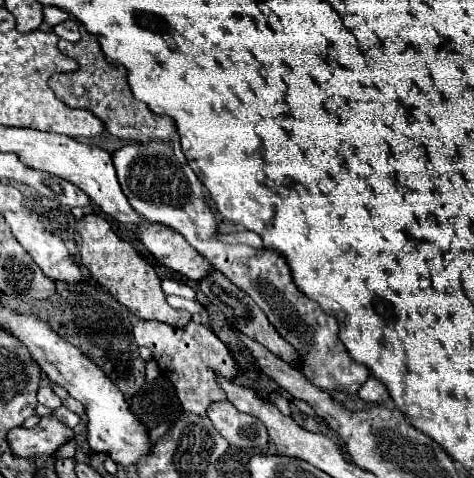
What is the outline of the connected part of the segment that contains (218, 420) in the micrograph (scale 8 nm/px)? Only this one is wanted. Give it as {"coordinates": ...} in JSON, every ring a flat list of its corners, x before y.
{"coordinates":[[229,401,213,403,207,409,207,417,213,421,213,427,231,445,257,449,269,441,269,433,265,425,257,417,237,411]]}

